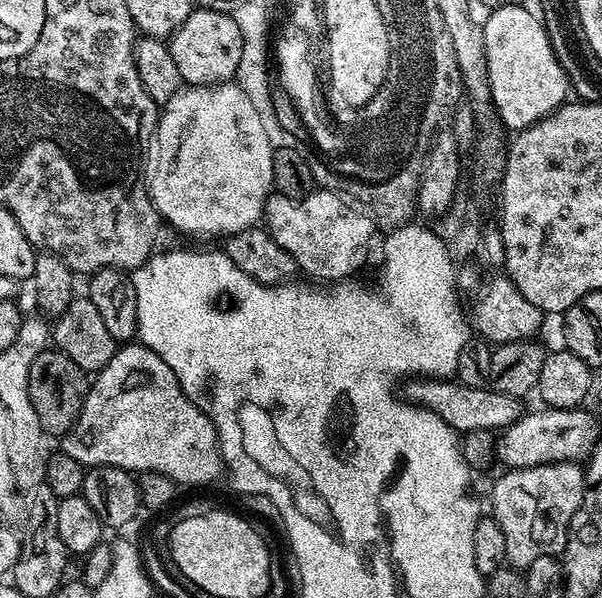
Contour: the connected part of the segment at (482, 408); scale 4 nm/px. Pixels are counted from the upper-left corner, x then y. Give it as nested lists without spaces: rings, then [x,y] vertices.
[[[417,376],[412,380],[406,381],[404,386],[404,401],[435,412],[451,429],[458,432],[468,432],[470,430],[500,432],[506,426],[515,424],[515,420],[519,420],[523,413],[523,407],[521,407],[523,405],[522,399],[492,388],[484,390],[481,386],[460,386],[457,380]]]

